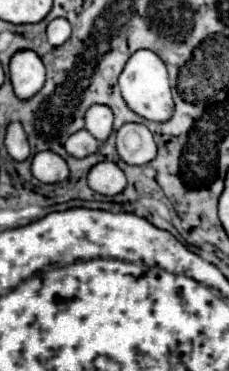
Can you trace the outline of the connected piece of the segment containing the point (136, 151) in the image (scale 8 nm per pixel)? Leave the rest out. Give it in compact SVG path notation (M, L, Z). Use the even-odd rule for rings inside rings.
M126 123L116 133L116 149L128 165L146 165L156 157L156 143L146 125Z

